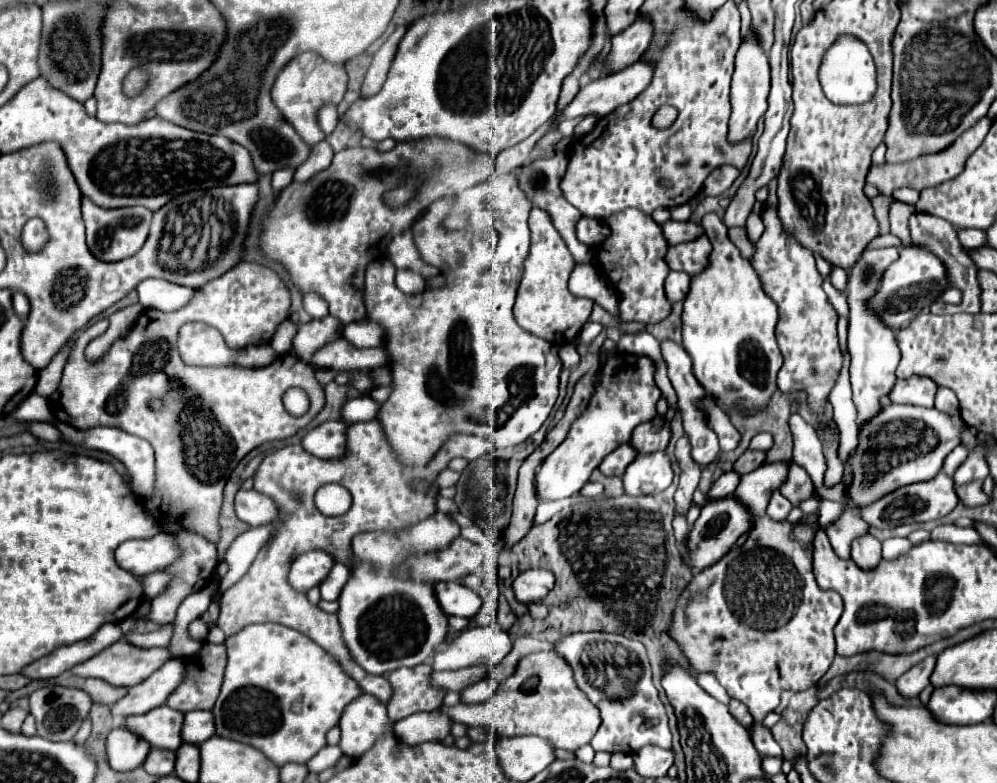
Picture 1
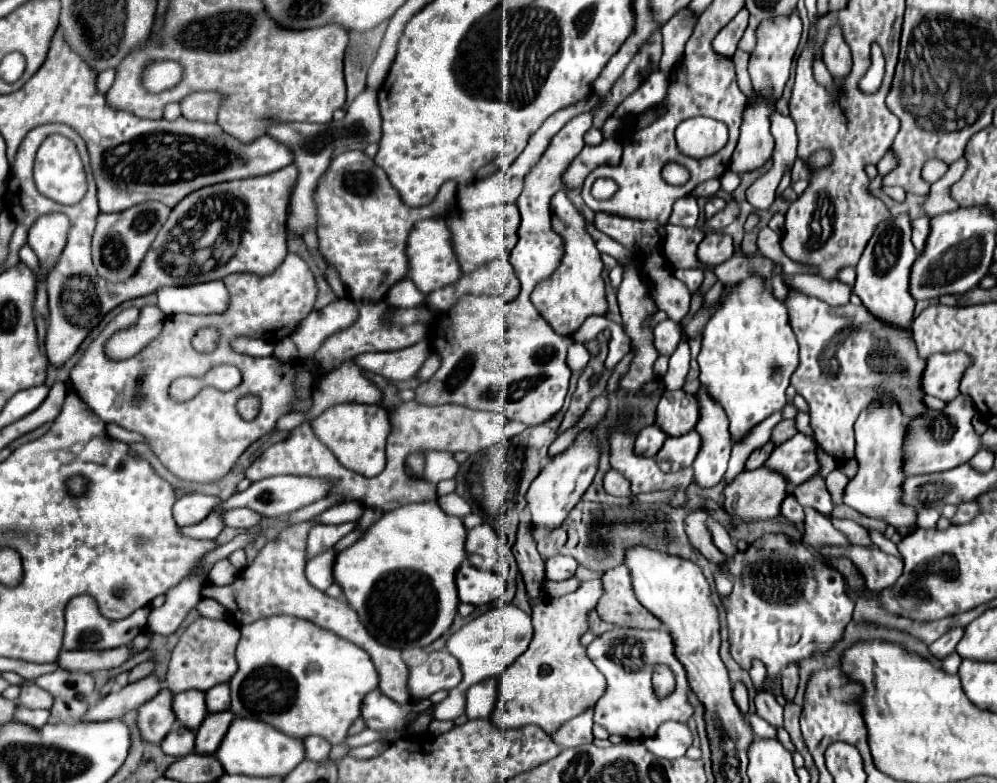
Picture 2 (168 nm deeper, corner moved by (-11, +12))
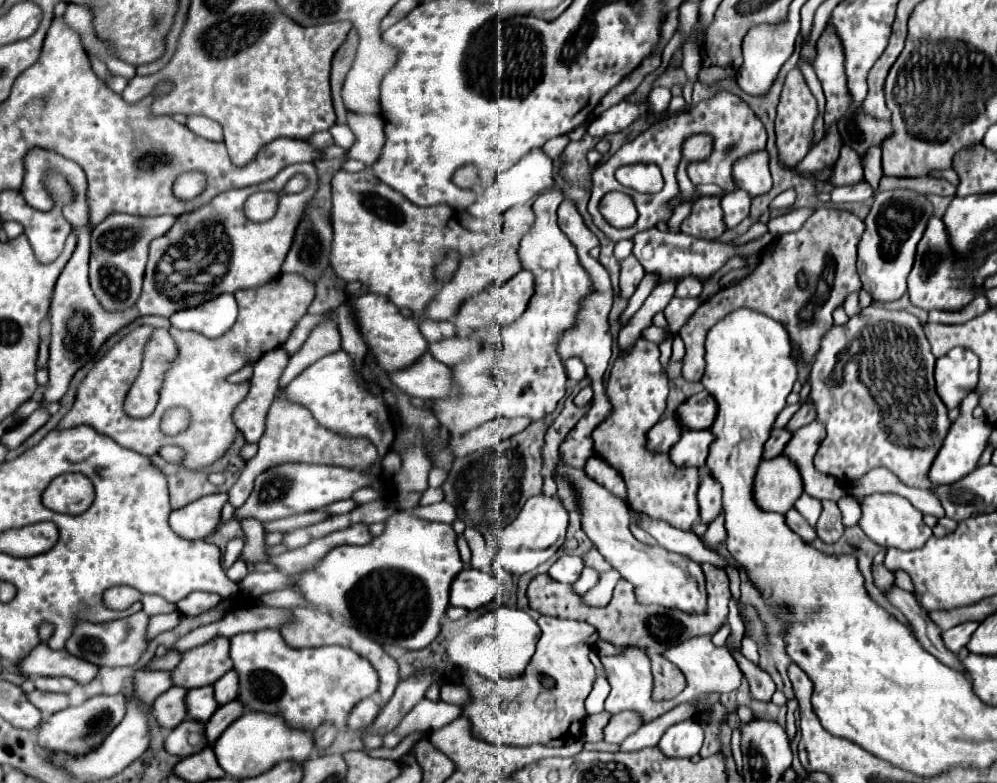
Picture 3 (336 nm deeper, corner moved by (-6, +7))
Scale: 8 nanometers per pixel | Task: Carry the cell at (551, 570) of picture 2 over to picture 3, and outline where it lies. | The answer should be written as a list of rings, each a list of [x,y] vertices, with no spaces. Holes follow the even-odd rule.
[[[562,555],[552,567],[550,567],[550,577],[560,581],[560,583],[576,583],[580,573],[584,569],[582,557],[570,557],[570,555]]]

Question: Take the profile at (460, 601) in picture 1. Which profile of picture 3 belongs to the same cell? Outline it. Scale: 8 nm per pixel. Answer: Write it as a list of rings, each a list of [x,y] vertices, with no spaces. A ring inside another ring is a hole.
[[[464,569],[456,575],[450,587],[450,605],[478,609],[488,605],[498,595],[498,583],[492,575],[478,569]]]

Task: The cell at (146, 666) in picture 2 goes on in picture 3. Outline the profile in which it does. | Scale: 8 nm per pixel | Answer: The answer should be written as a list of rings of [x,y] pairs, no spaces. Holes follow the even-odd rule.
[[[170,649],[164,657],[154,659],[154,661],[152,661],[152,667],[154,667],[154,669],[162,669],[162,671],[172,671],[172,669],[180,663],[180,657],[182,657],[182,653],[180,653],[180,651]]]

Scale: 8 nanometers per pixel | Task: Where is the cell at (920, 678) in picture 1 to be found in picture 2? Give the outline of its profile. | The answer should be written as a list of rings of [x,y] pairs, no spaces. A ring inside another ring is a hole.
[[[953,628],[947,632],[947,636],[941,636],[937,642],[933,642],[929,646],[929,652],[937,658],[937,660],[943,660],[945,656],[949,656],[951,652],[955,652],[955,646],[957,642],[963,638],[963,628]]]

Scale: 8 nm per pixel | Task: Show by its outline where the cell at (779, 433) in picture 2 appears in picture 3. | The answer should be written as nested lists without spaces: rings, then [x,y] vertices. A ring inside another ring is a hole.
[[[806,403],[800,407],[800,411],[790,419],[790,423],[786,425],[790,431],[798,431],[798,427],[804,427],[808,423],[812,423],[816,419],[816,407],[812,403]]]

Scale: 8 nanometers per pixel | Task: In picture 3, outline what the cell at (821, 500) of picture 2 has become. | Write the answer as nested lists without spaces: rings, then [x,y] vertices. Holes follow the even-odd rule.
[[[824,501],[824,511],[816,523],[818,537],[824,543],[836,543],[844,535],[844,525],[842,525],[842,515],[836,503]]]

